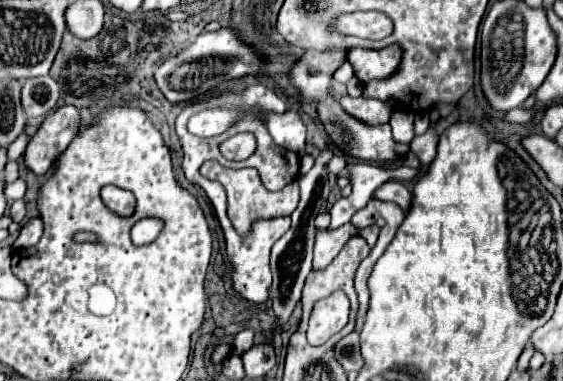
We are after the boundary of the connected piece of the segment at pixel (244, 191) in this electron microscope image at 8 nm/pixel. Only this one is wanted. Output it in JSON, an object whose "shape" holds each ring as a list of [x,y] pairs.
{"shape":[[[209,161],[209,163],[205,163],[201,167],[201,175],[205,175],[207,179],[213,179],[213,181],[219,181],[225,187],[229,219],[231,219],[231,223],[233,223],[233,227],[235,227],[235,231],[239,235],[247,235],[251,231],[253,223],[257,223],[257,221],[287,217],[299,203],[300,190],[298,181],[289,183],[287,187],[283,187],[277,193],[271,193],[271,191],[265,191],[257,169],[225,169],[219,163]]]}

